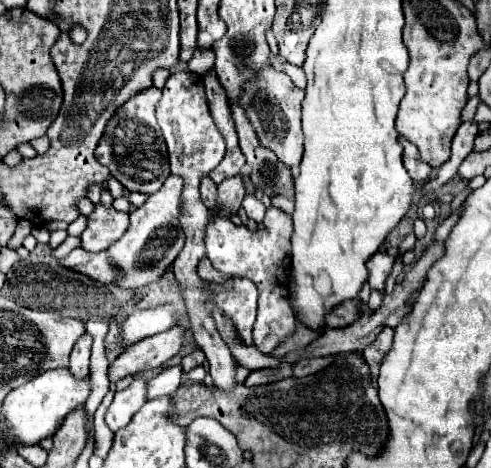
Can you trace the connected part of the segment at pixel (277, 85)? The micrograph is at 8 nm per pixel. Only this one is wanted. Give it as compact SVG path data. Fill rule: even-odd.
M274 66L264 68L258 74L258 78L246 86L246 92L242 94L240 100L240 104L250 114L250 122L254 124L262 146L272 148L276 156L292 170L298 168L304 152L304 134L300 126L302 100L304 100L304 90L298 88L284 72L276 70Z

